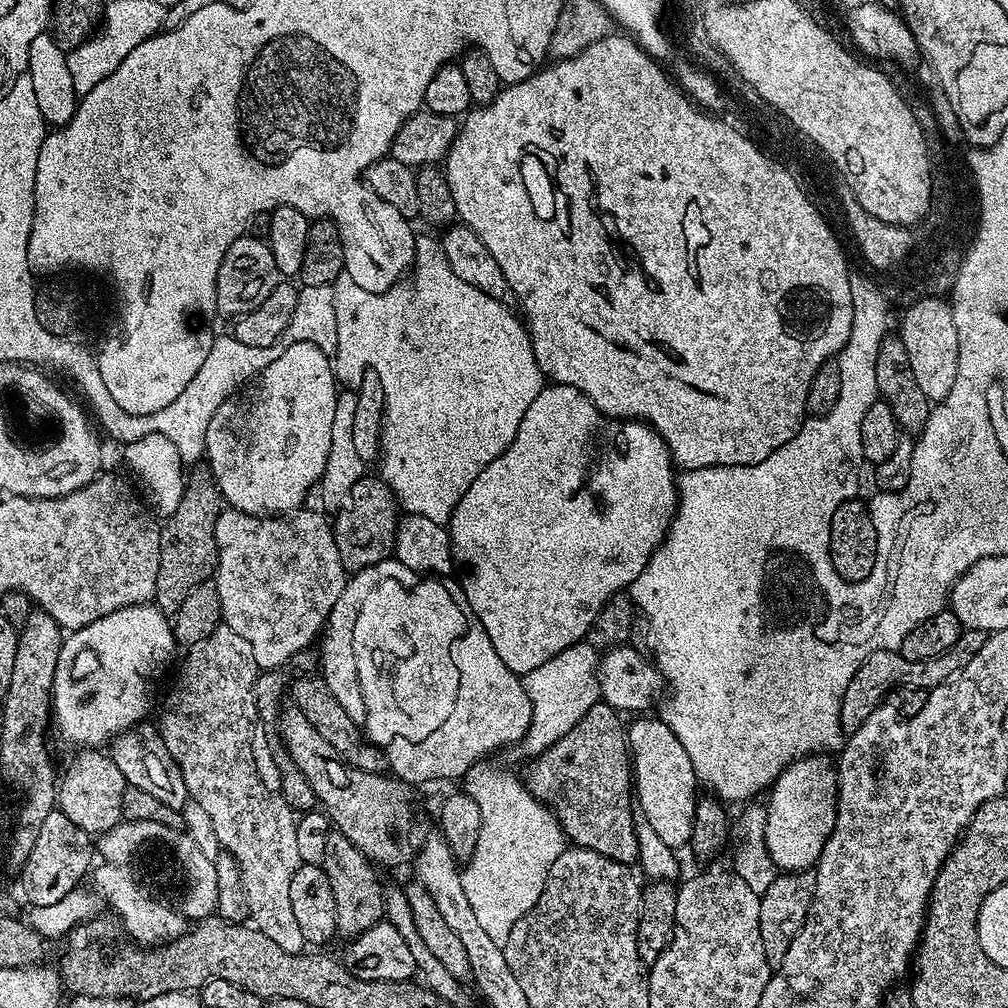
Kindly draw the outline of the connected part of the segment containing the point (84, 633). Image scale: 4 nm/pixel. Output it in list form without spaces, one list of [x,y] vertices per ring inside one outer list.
[[[152,602],[114,610],[114,614],[106,614],[77,632],[68,632],[60,648],[52,687],[54,732],[56,728],[57,734],[72,744],[104,746],[127,728],[141,723],[152,704],[156,683],[163,678],[176,651],[178,645],[172,633],[171,619]]]

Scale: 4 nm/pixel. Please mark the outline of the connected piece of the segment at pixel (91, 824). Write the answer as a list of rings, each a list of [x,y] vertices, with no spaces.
[[[84,750],[81,756],[76,756],[68,764],[68,769],[63,769],[62,775],[58,780],[56,790],[56,803],[58,811],[66,814],[66,818],[70,818],[70,822],[74,822],[74,826],[78,826],[82,830],[86,830],[89,834],[99,834],[112,828],[115,824],[119,824],[122,819],[122,794],[126,787],[122,778],[122,770],[118,770],[118,766],[114,766],[111,755],[104,750]]]

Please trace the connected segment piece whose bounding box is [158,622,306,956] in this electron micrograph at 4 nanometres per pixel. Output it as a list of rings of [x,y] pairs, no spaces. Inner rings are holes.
[[[223,622],[216,627],[214,634],[210,634],[210,638],[202,638],[202,642],[191,645],[185,652],[188,653],[185,654],[184,665],[181,666],[180,673],[176,676],[176,685],[169,690],[168,697],[164,700],[164,709],[160,712],[160,720],[158,719],[158,727],[166,742],[166,750],[170,750],[174,762],[178,762],[178,766],[182,770],[182,778],[188,787],[189,797],[194,798],[195,803],[205,808],[206,814],[210,814],[210,819],[214,821],[214,830],[218,834],[221,849],[230,853],[236,860],[238,870],[242,874],[242,886],[246,890],[248,915],[251,923],[262,934],[266,934],[266,938],[270,938],[270,942],[282,946],[282,950],[286,950],[291,956],[301,955],[305,951],[306,941],[302,938],[302,929],[298,927],[298,921],[294,919],[294,910],[290,906],[290,878],[294,878],[294,870],[298,870],[302,863],[298,854],[298,834],[296,833],[298,816],[292,811],[292,807],[286,802],[280,789],[278,766],[274,766],[274,758],[268,745],[270,736],[269,733],[264,733],[266,728],[261,723],[258,714],[256,675],[261,675],[262,669],[254,662],[254,650],[250,650],[250,642],[246,642],[246,638],[242,638],[239,634],[234,634],[234,630],[230,630],[230,626],[226,626]]]

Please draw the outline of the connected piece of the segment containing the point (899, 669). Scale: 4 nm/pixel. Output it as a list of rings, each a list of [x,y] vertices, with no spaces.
[[[971,630],[961,631],[958,642],[954,642],[954,646],[950,646],[950,650],[929,660],[905,660],[903,654],[898,650],[894,652],[874,650],[874,654],[870,654],[870,658],[866,658],[866,662],[862,662],[862,666],[858,666],[854,678],[850,678],[850,686],[846,686],[846,694],[842,694],[841,729],[850,734],[855,728],[862,726],[862,722],[866,722],[866,718],[870,718],[870,714],[874,714],[874,710],[885,703],[888,693],[902,684],[911,688],[931,690],[940,684],[949,683],[967,666],[970,658],[974,658],[974,654],[978,654],[978,650],[982,650],[985,639],[985,633]]]

